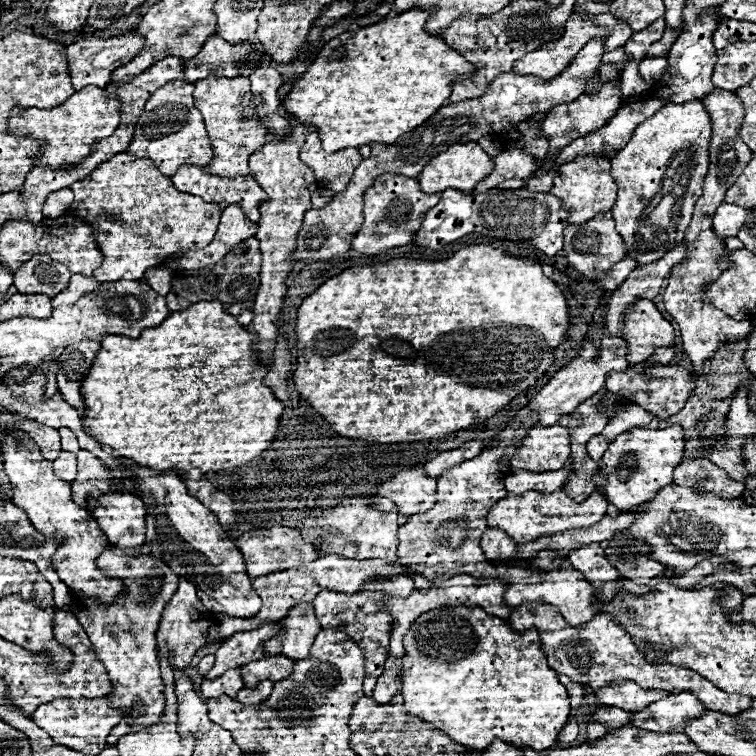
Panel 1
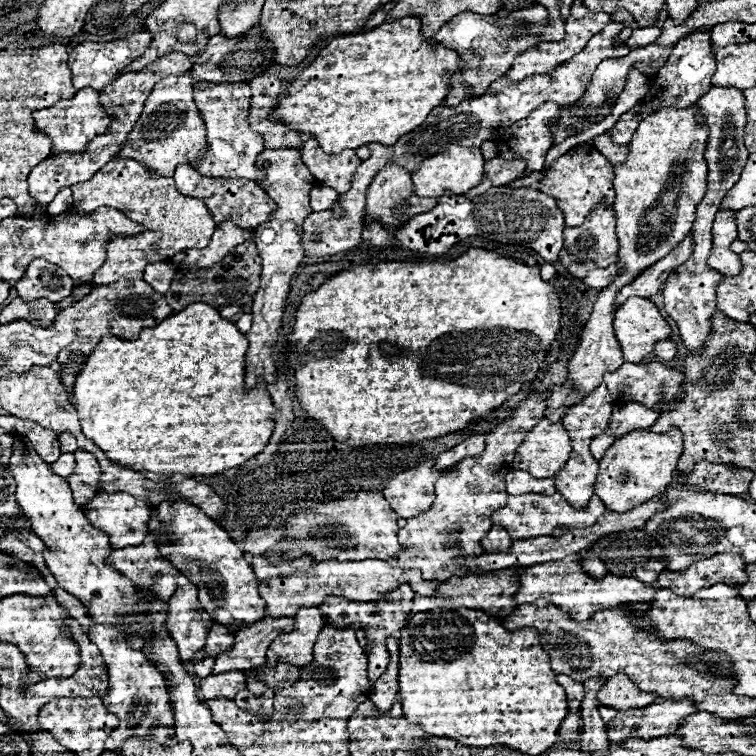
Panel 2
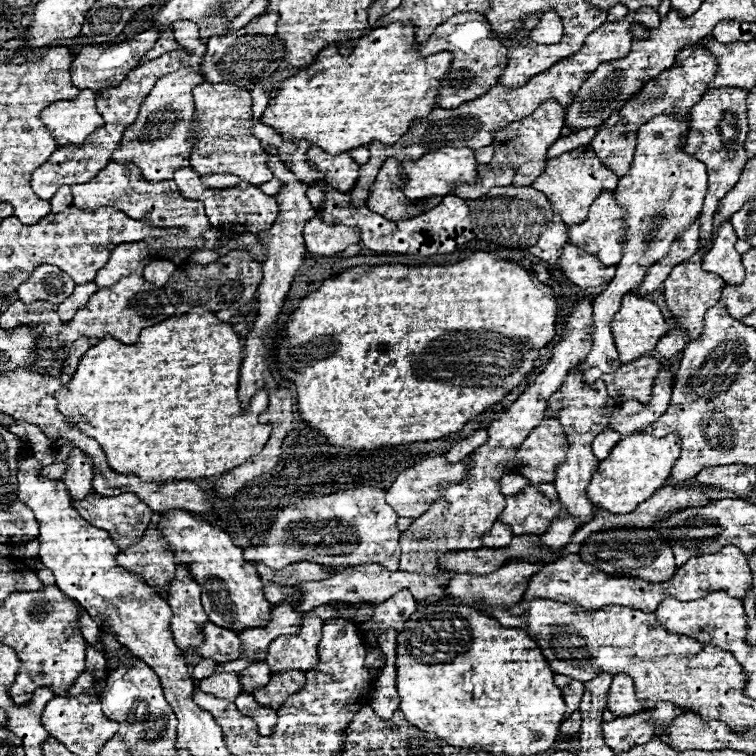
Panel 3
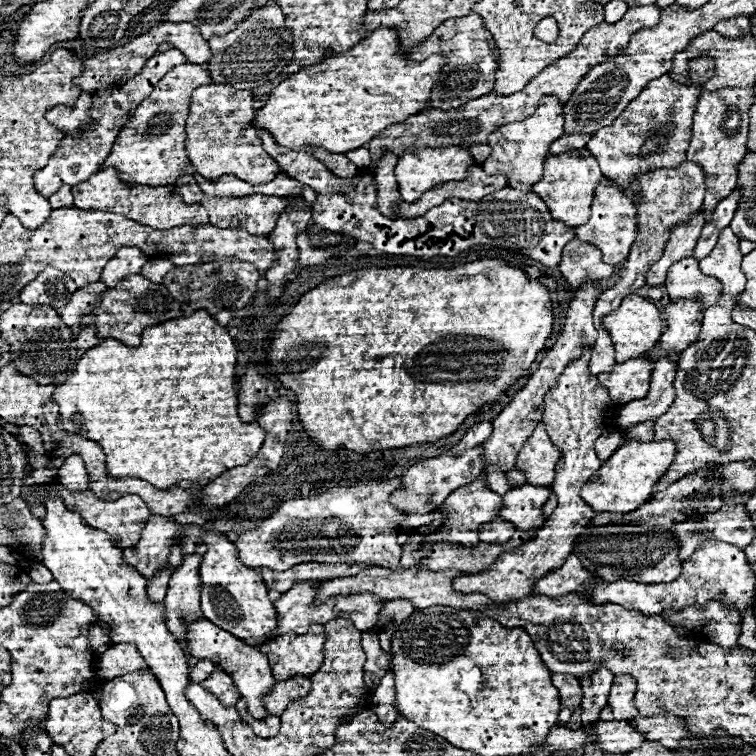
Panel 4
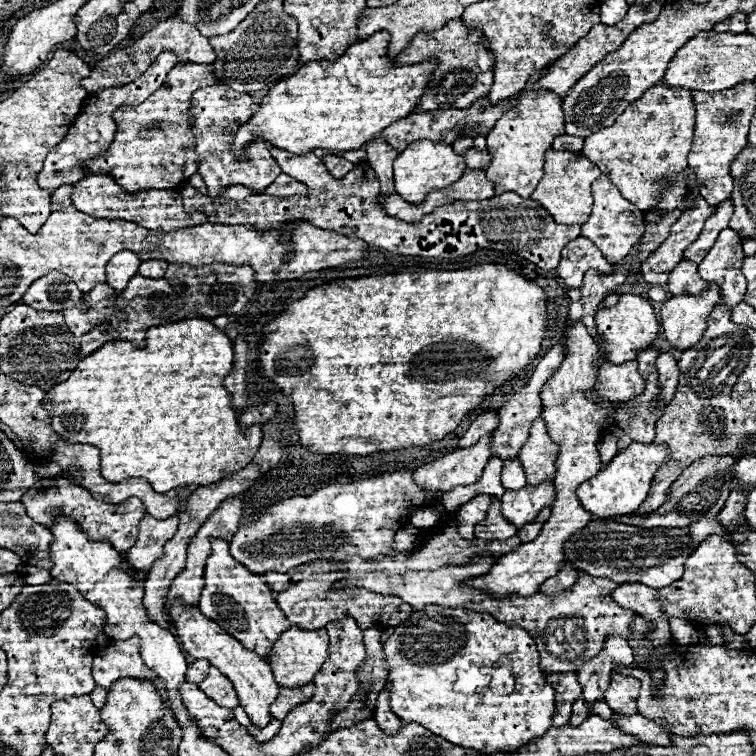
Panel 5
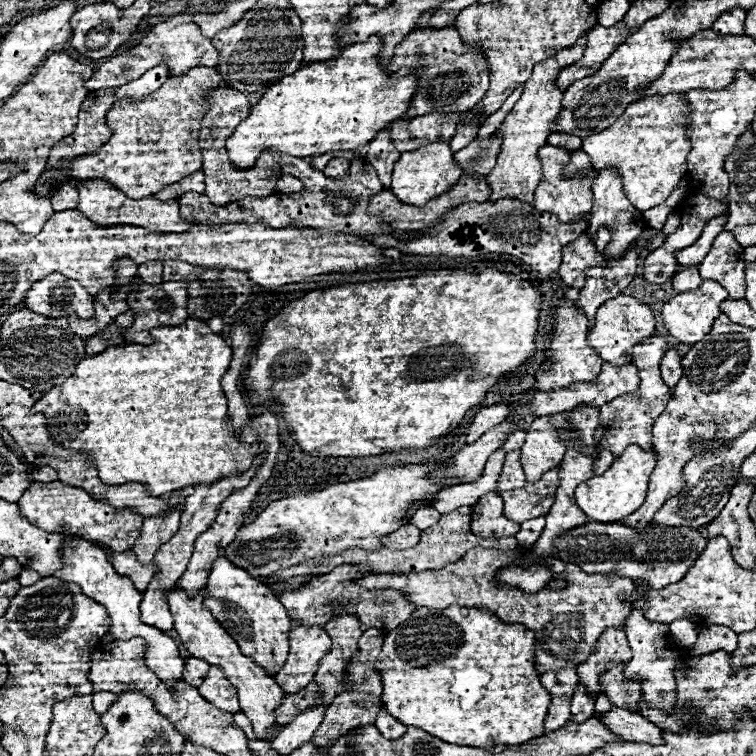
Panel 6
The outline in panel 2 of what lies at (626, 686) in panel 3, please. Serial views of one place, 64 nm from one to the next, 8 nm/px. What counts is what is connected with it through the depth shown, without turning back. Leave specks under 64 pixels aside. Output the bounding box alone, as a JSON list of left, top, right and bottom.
[598,674,656,710]

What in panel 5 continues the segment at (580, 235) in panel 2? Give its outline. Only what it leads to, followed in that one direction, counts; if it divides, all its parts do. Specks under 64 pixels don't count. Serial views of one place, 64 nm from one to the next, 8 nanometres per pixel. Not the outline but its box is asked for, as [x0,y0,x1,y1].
[582,174,644,264]

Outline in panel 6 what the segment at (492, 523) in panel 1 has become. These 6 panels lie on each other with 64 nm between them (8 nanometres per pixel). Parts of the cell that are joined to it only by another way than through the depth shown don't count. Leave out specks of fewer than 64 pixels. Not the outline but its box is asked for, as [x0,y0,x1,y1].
[500,468,558,524]

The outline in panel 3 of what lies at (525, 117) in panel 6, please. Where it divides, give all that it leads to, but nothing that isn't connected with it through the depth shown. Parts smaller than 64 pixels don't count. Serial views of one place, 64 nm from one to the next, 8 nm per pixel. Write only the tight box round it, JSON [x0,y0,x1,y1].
[488,98,564,186]

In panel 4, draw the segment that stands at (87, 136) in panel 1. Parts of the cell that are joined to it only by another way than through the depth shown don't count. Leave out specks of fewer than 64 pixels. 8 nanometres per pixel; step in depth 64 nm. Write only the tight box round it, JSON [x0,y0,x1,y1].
[46,92,92,136]

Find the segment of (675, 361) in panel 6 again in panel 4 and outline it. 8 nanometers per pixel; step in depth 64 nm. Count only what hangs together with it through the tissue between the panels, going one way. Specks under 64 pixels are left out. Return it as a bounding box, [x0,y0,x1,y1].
[614,356,676,430]

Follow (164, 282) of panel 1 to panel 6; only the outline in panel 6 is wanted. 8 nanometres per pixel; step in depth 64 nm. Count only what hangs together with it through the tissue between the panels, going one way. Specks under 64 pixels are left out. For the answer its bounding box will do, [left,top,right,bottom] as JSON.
[138,260,162,286]

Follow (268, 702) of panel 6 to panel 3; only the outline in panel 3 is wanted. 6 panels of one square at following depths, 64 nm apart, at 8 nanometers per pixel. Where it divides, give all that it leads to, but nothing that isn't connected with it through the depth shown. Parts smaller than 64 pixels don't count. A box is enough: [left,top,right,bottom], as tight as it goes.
[194,622,270,694]

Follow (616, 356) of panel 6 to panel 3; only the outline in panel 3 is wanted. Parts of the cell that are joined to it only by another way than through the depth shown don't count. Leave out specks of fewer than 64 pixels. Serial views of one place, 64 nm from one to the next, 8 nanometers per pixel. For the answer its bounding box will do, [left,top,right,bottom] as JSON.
[612,294,668,364]

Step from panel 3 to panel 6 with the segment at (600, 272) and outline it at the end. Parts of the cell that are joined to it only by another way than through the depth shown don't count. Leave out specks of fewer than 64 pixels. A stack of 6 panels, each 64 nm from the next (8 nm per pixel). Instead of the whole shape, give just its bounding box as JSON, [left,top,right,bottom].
[560,234,604,288]

